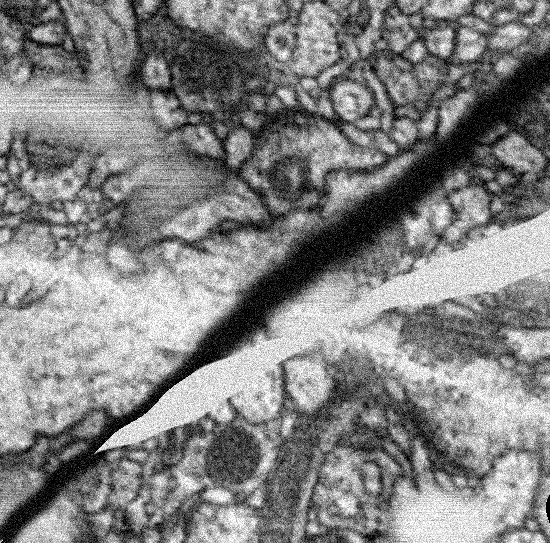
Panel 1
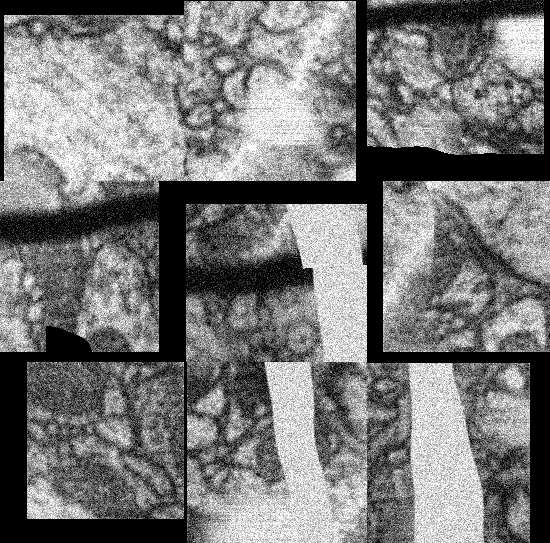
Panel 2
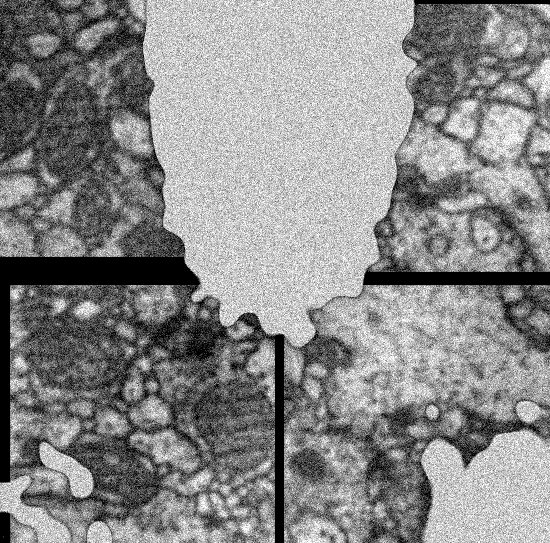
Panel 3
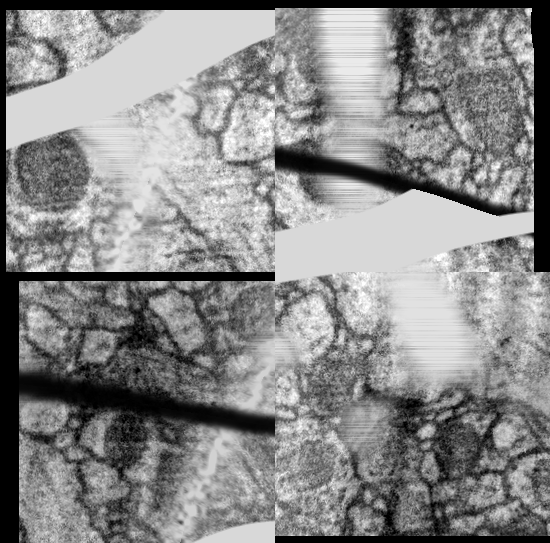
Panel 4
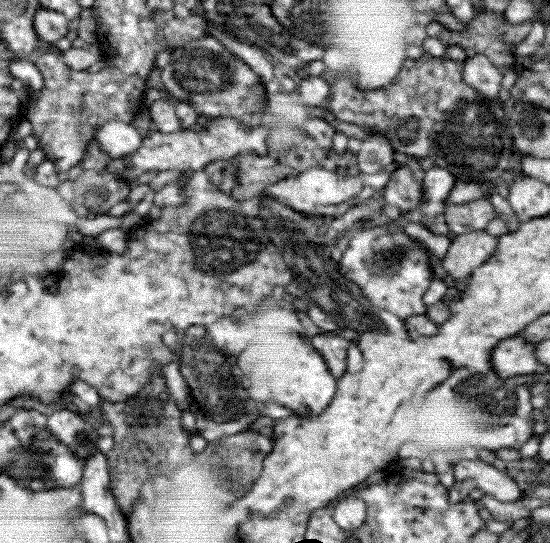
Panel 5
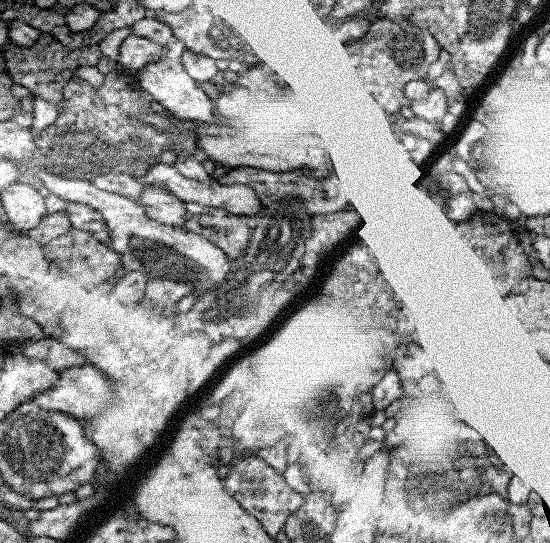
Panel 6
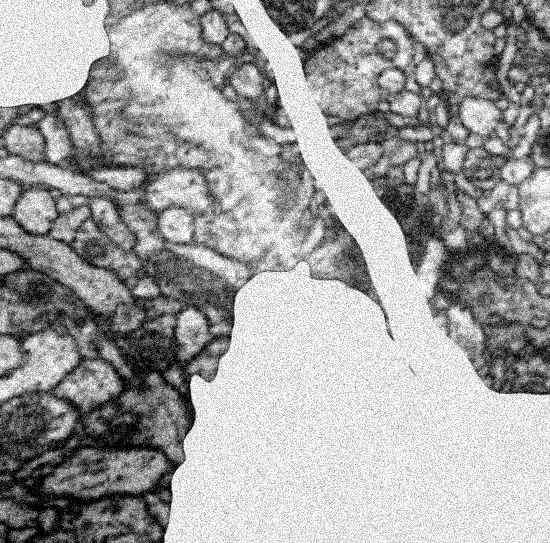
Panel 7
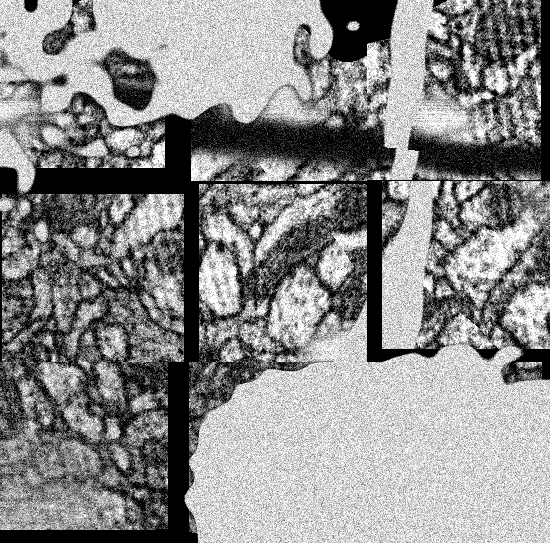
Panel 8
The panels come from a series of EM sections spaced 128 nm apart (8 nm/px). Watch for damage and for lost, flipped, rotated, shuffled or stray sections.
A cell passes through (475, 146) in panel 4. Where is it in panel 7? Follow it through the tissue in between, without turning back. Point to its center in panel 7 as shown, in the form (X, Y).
(446, 14)

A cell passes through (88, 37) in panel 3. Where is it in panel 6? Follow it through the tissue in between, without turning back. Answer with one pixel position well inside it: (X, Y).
(45, 115)

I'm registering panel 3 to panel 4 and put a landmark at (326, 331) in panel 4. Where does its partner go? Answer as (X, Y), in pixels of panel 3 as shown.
(295, 357)

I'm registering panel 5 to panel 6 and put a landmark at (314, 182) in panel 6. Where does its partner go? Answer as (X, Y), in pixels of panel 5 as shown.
(239, 167)

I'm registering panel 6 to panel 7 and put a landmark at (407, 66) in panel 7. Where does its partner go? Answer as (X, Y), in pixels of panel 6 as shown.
(430, 72)

